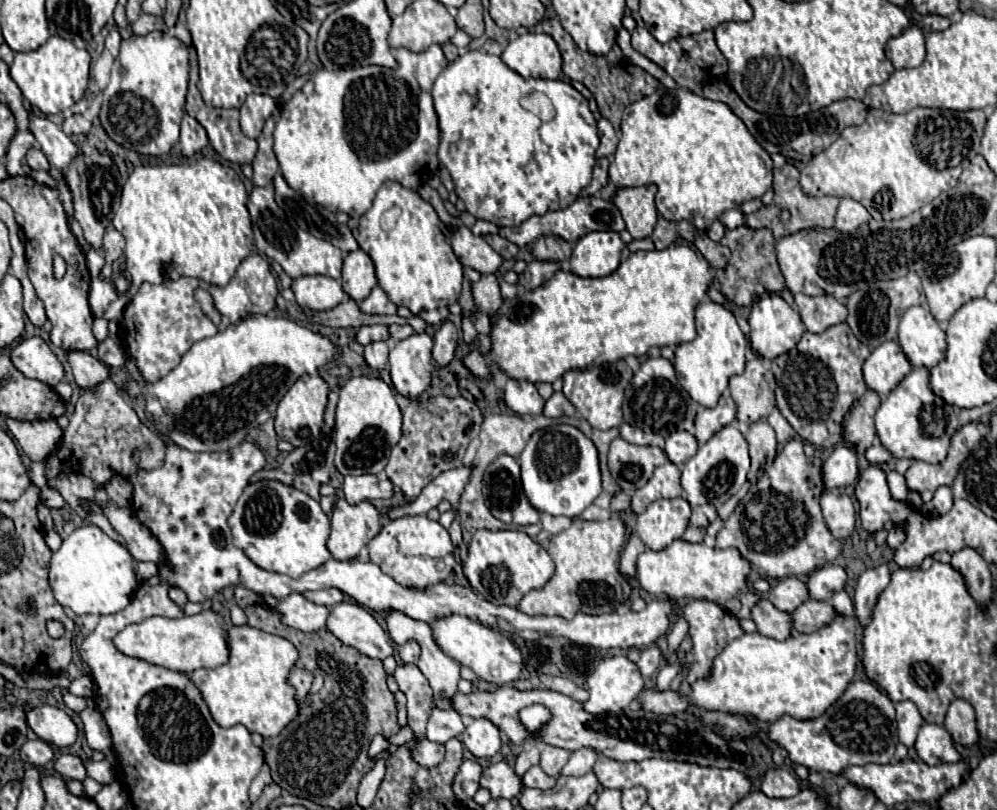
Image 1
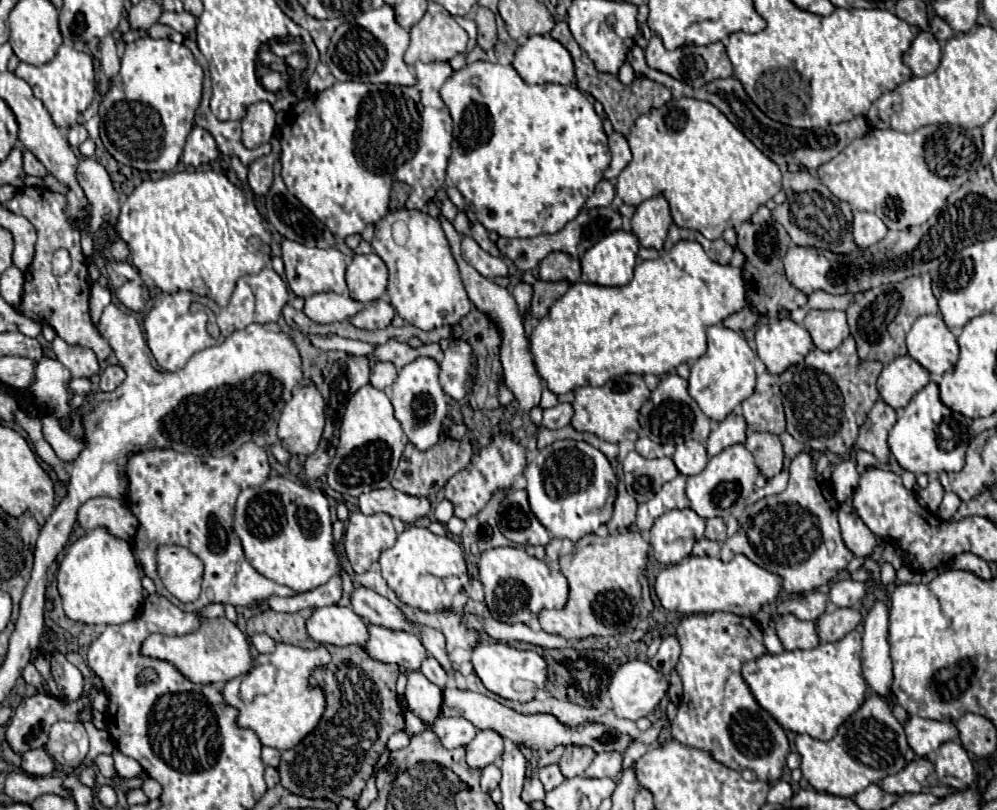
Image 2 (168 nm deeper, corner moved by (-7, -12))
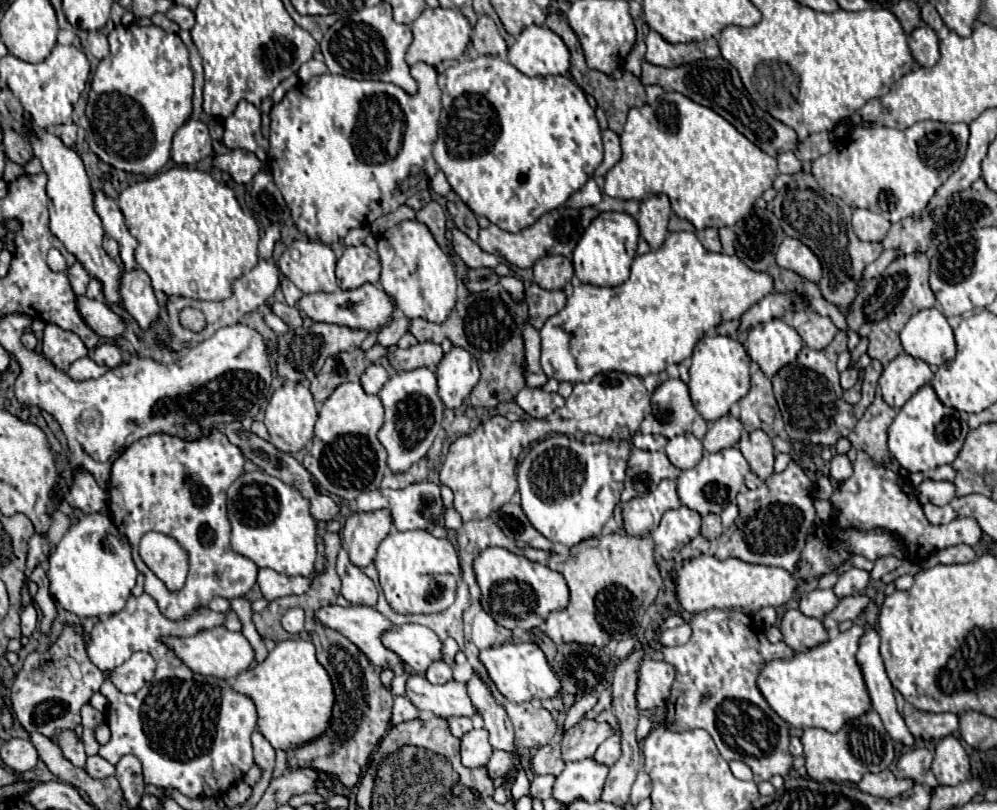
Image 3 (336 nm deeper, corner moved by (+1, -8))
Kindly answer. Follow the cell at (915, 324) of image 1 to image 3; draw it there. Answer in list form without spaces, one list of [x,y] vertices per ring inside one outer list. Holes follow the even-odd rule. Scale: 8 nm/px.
[[[936,307],[912,315],[900,331],[900,341],[908,355],[926,361],[930,367],[954,359],[956,353],[952,327]]]

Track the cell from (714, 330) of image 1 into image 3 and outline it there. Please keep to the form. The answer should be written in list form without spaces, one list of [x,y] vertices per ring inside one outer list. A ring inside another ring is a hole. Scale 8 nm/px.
[[[704,335],[698,345],[694,347],[692,355],[692,365],[690,365],[690,399],[696,407],[696,411],[706,419],[706,421],[716,421],[722,415],[730,411],[730,407],[742,399],[748,389],[750,389],[750,357],[744,351],[742,343],[726,337],[726,335]]]

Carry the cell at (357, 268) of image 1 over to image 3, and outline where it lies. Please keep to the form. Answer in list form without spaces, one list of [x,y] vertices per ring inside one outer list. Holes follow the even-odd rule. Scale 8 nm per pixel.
[[[366,245],[346,247],[344,255],[338,259],[336,277],[340,289],[358,289],[364,283],[378,283],[380,259],[374,249]]]

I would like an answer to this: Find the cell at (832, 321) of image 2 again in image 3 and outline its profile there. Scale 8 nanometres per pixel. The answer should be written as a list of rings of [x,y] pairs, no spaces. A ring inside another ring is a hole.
[[[796,309],[790,323],[798,331],[802,341],[812,349],[824,349],[838,333],[836,325],[828,317],[816,315],[814,311],[806,309]]]

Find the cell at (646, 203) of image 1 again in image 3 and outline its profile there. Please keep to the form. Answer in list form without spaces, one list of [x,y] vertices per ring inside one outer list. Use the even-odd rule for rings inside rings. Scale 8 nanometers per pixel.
[[[650,195],[640,203],[640,213],[638,213],[638,227],[640,227],[640,237],[652,247],[658,249],[666,235],[668,235],[668,219],[672,215],[670,201],[666,195]]]

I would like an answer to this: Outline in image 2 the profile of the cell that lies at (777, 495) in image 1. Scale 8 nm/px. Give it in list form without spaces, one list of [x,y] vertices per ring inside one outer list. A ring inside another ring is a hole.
[[[810,453],[796,455],[788,469],[790,469],[790,481],[788,481],[786,491],[770,497],[768,503],[748,505],[740,517],[740,529],[736,531],[734,537],[730,537],[724,543],[724,551],[728,551],[730,555],[742,553],[758,567],[778,573],[784,579],[782,589],[790,595],[800,595],[800,593],[808,593],[808,591],[814,591],[814,589],[826,585],[840,571],[844,571],[852,559],[852,553],[848,551],[848,547],[844,545],[844,541],[840,537],[838,519],[836,519],[838,503],[832,495],[830,485],[824,479],[818,479],[818,473],[814,471],[812,455]]]

